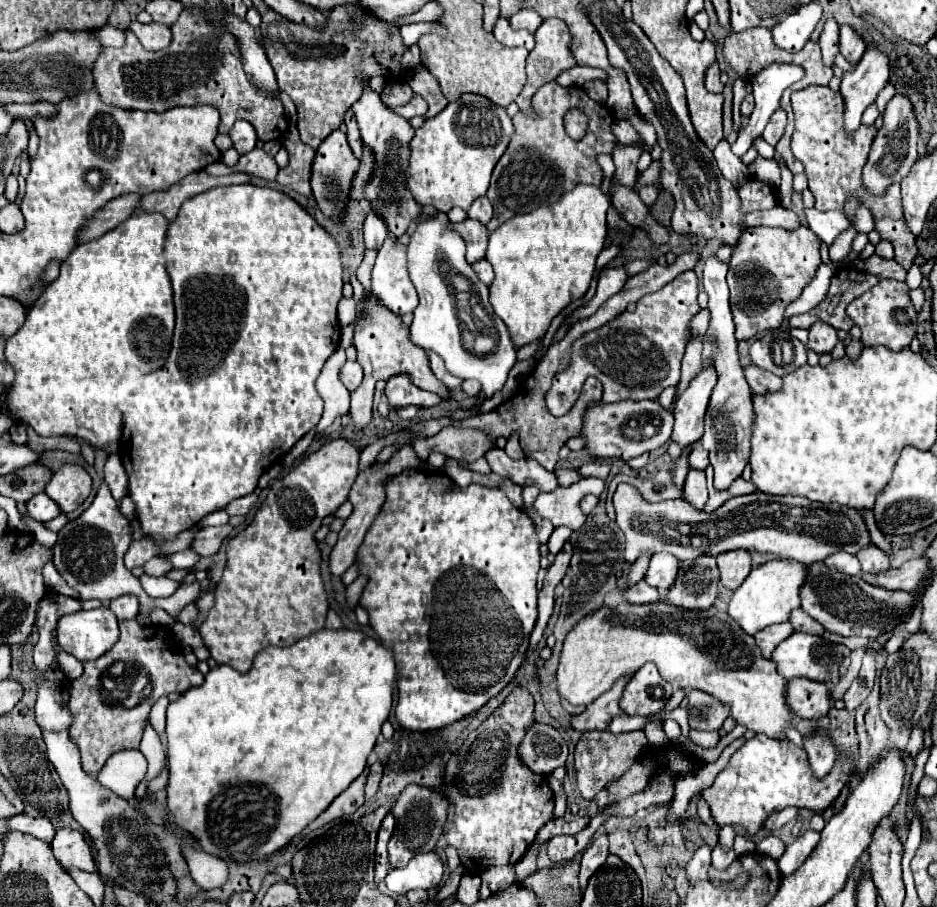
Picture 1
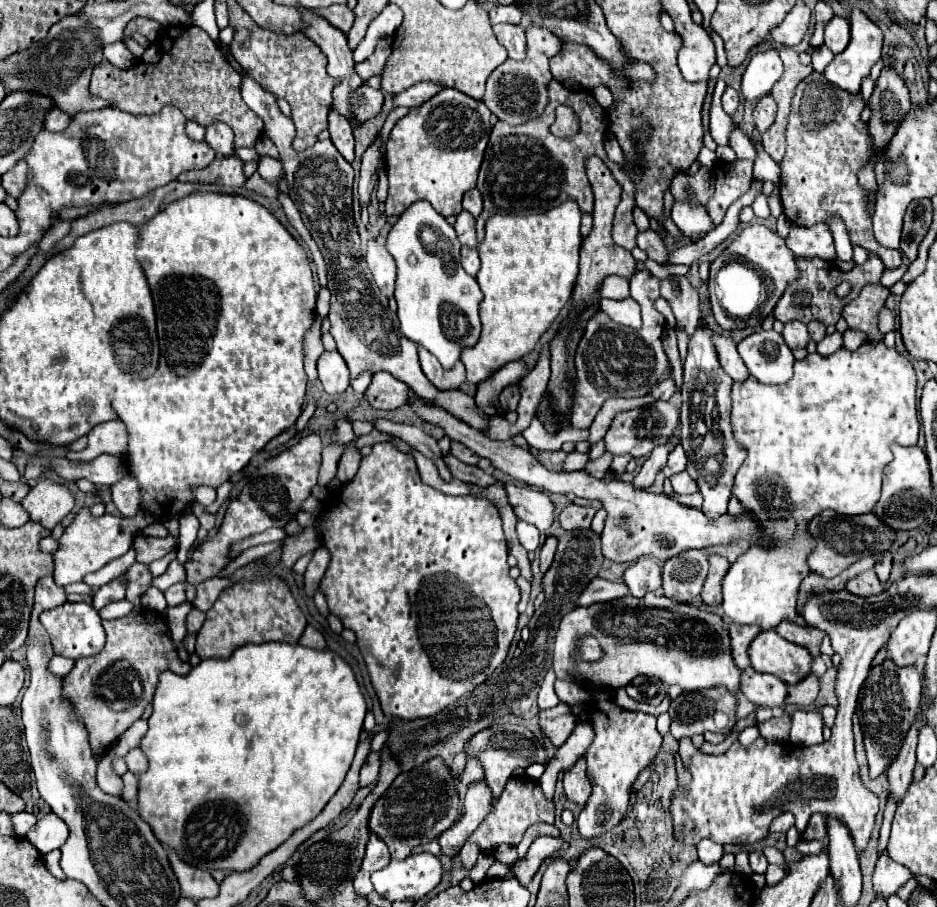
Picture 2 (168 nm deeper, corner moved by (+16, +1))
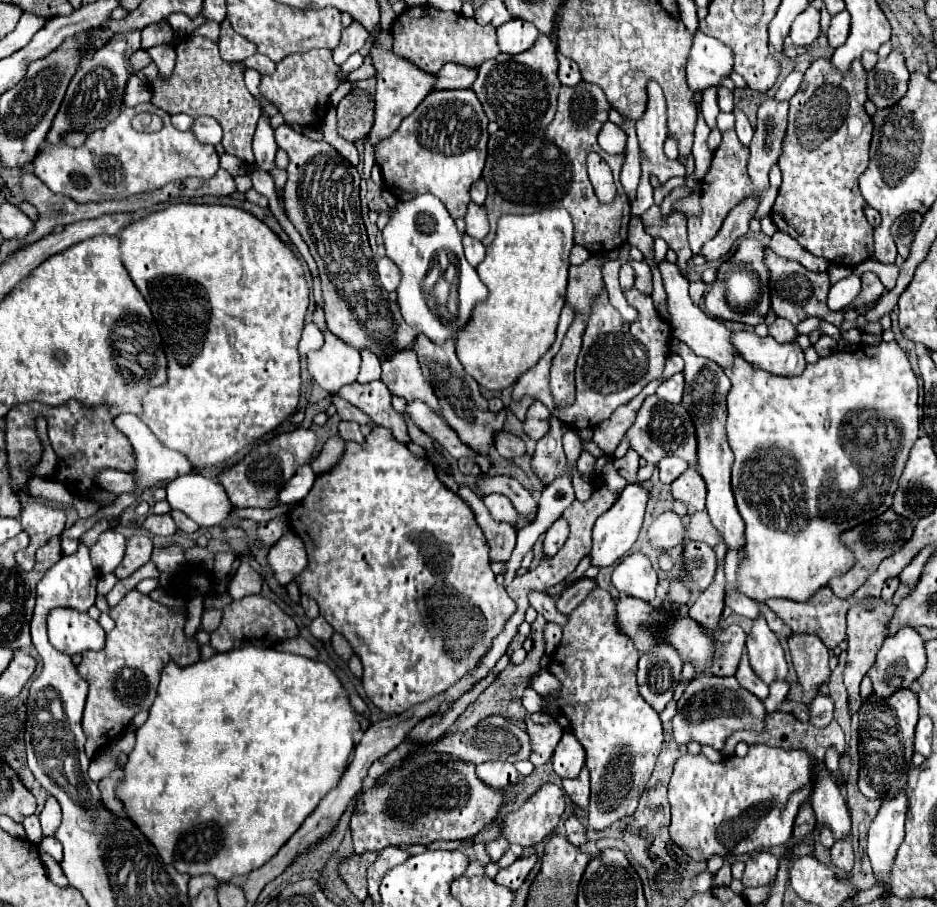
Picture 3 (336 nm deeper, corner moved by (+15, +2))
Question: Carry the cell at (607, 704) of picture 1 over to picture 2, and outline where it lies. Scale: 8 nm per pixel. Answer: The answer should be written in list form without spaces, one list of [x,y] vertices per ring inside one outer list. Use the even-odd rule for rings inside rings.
[[[558,704],[556,708],[550,710],[540,710],[540,728],[544,732],[546,738],[550,738],[550,742],[558,748],[566,742],[566,738],[570,736],[572,728],[576,726],[576,718],[574,714],[568,710],[566,704]]]

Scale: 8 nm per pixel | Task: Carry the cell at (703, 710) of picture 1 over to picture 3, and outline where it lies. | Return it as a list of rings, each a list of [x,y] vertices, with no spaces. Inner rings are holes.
[[[699,675],[695,677],[681,699],[677,701],[677,713],[673,717],[673,739],[679,745],[697,741],[701,745],[713,745],[717,751],[723,749],[725,739],[739,729],[763,729],[765,721],[763,703],[749,691],[745,691],[735,677],[717,677],[717,675]]]

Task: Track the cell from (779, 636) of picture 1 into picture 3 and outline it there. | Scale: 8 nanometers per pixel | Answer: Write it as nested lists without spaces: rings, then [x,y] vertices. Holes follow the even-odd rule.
[[[733,623],[729,625],[727,629],[721,631],[719,635],[719,641],[717,641],[717,647],[719,647],[719,673],[713,673],[713,675],[735,675],[737,667],[739,667],[739,661],[741,661],[741,655],[745,651],[745,631]]]

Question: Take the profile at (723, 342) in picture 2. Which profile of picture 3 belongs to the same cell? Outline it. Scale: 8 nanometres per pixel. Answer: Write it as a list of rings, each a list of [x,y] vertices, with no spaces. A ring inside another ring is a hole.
[[[663,259],[659,263],[659,271],[661,271],[663,285],[665,285],[667,299],[669,299],[669,313],[671,313],[673,335],[677,339],[681,339],[685,345],[689,345],[697,355],[709,357],[711,361],[719,363],[723,369],[731,367],[731,363],[733,363],[733,359],[737,355],[737,349],[733,347],[733,341],[731,341],[731,329],[723,321],[711,319],[697,305],[693,305],[693,301],[689,299],[689,293],[687,293],[689,281],[677,271],[677,265],[675,263],[669,263],[667,259]]]

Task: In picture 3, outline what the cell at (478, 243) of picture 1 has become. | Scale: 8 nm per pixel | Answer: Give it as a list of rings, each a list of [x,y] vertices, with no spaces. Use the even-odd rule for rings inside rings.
[[[471,201],[471,203],[469,203],[469,207],[467,207],[465,223],[467,223],[465,233],[467,233],[467,235],[471,235],[473,239],[483,239],[483,237],[489,233],[489,221],[487,221],[485,207],[475,205],[473,201]]]

